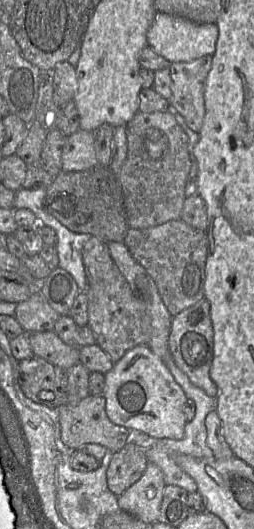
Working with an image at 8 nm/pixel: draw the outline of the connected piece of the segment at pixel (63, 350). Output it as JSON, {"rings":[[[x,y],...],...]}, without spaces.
{"rings":[[[54,330],[27,334],[34,355],[64,370],[80,363],[80,347],[66,344]]]}

